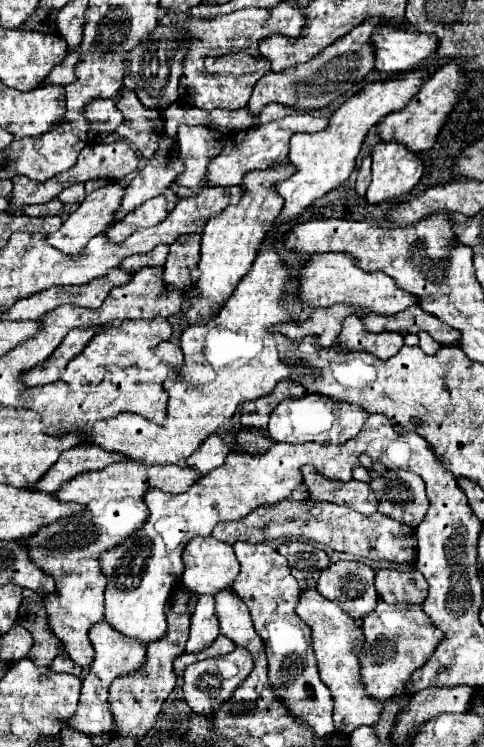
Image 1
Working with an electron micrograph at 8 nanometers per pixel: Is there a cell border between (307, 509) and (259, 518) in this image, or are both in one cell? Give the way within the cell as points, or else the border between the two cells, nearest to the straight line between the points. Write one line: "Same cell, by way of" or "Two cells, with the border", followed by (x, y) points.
Same cell, by way of (283, 512)

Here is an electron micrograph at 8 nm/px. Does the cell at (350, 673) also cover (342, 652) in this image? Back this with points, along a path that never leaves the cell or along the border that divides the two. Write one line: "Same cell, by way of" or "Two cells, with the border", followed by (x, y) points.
Same cell, by way of (349, 663)

